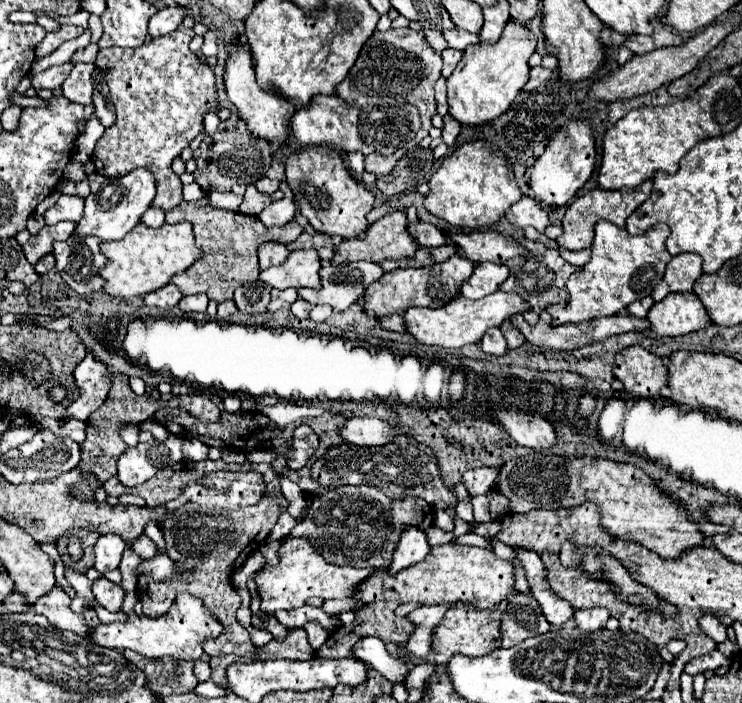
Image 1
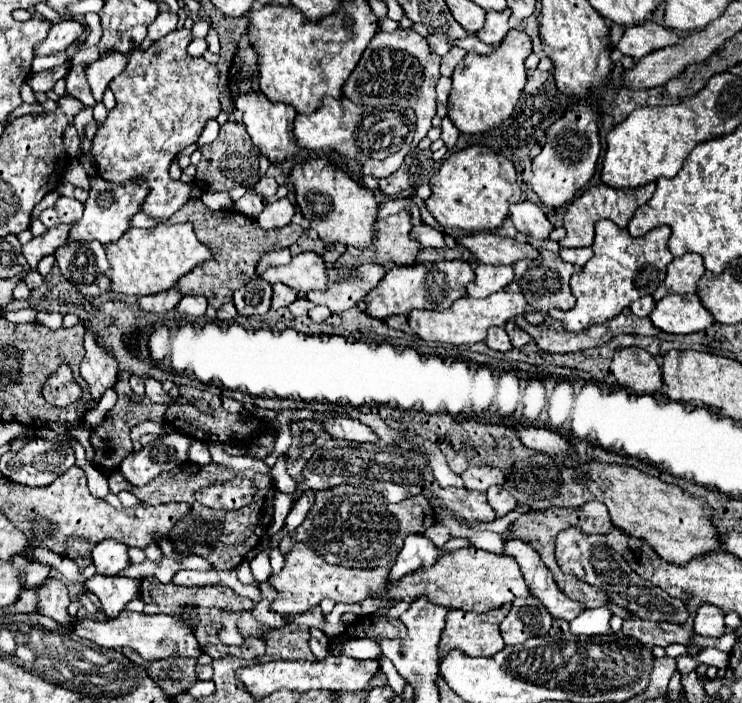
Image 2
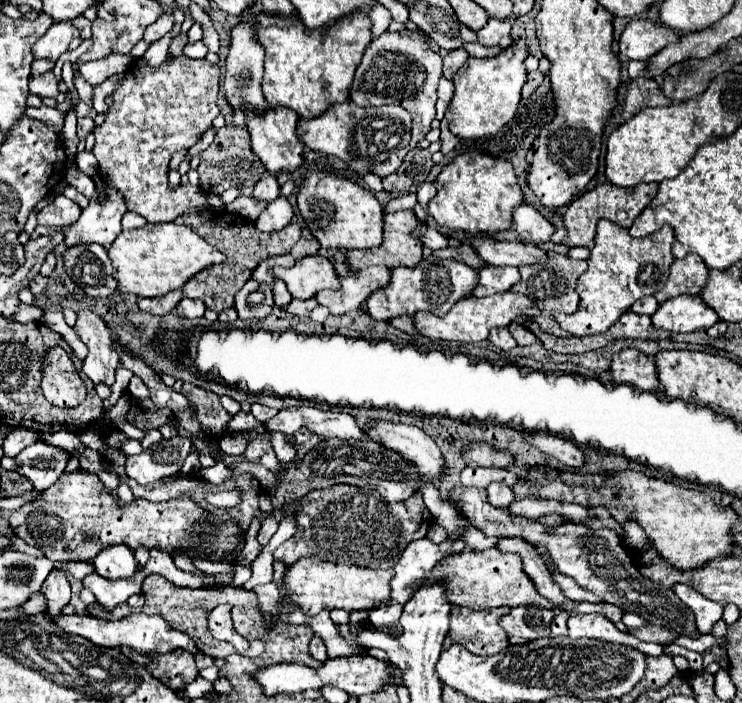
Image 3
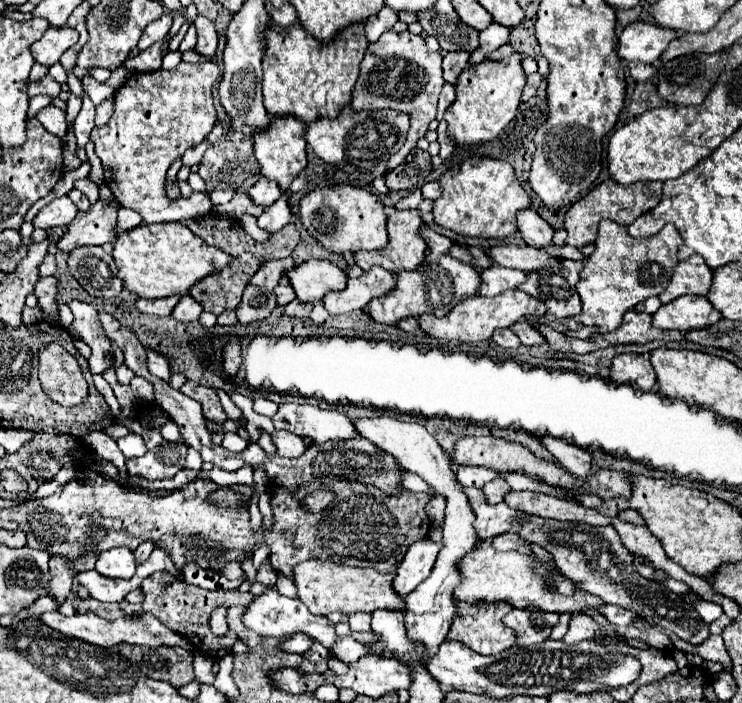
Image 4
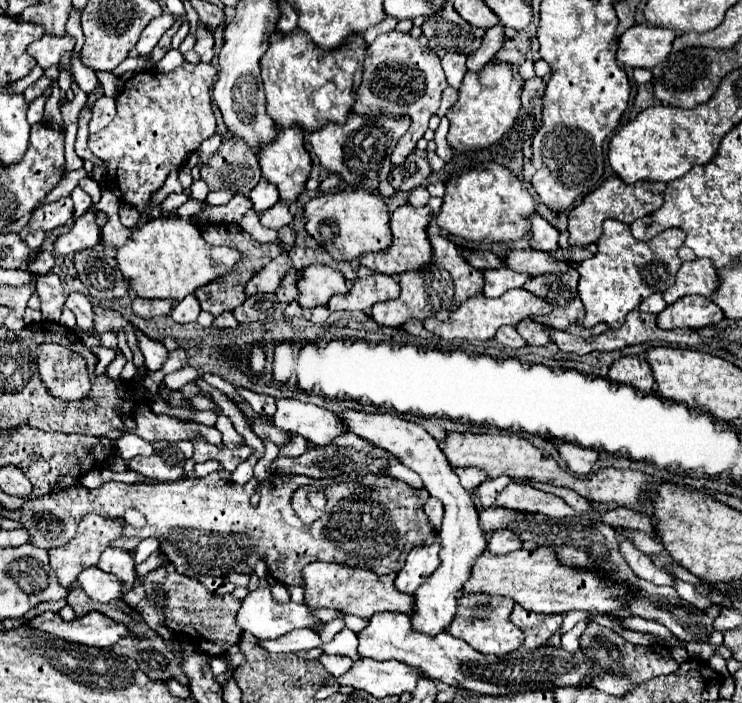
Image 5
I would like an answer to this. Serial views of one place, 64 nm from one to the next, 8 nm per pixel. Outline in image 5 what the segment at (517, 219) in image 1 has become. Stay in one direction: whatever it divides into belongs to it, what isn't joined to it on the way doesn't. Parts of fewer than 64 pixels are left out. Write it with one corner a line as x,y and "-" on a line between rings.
532,214
528,216
530,222
530,246
534,250
542,250
542,252
552,252
558,248
558,230
554,226
550,226
542,216

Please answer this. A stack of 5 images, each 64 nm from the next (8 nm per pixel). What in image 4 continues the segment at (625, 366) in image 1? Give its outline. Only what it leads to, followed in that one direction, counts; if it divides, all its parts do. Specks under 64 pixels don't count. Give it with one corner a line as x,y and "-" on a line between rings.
620,354
612,360
610,380
618,384
632,384
642,392
648,392
656,384
656,374
646,354

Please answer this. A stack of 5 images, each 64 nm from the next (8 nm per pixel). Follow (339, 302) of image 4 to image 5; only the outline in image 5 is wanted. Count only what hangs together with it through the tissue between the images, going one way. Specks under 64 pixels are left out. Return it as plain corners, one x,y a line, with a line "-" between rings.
374,272
372,276
366,278
356,278
352,282
352,288
342,296
332,296
328,300
328,310
362,310
370,312
372,304
384,302
384,300
394,300
400,294
400,284
396,282
394,276
388,274
378,274

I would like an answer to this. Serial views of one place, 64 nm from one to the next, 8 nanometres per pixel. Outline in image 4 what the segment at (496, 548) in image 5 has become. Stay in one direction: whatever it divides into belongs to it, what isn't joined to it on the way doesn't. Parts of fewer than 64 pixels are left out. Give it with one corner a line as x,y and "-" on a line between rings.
502,534
502,536
496,536
492,540
492,546
498,550
498,552
508,552
508,550
518,550
518,552
526,552
530,554
530,546
524,538
516,536
516,534

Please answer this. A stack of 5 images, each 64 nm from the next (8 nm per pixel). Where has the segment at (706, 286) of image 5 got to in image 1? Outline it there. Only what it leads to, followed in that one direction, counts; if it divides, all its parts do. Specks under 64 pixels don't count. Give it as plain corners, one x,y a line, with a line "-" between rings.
678,254
674,256
664,272
664,278
652,292
652,300
660,302
670,292
692,292
696,278
702,274
702,260
698,254

